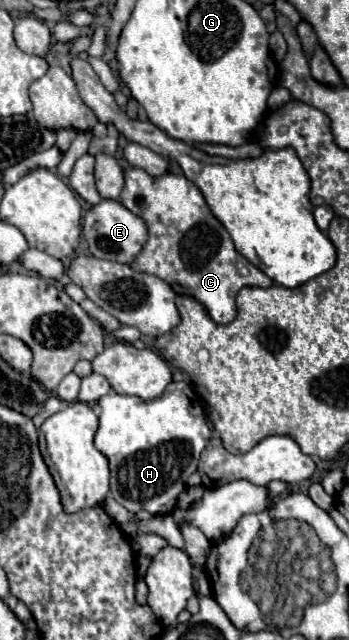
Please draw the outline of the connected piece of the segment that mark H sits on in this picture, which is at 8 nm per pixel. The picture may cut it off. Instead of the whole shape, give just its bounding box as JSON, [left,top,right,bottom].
[94,382,212,516]

